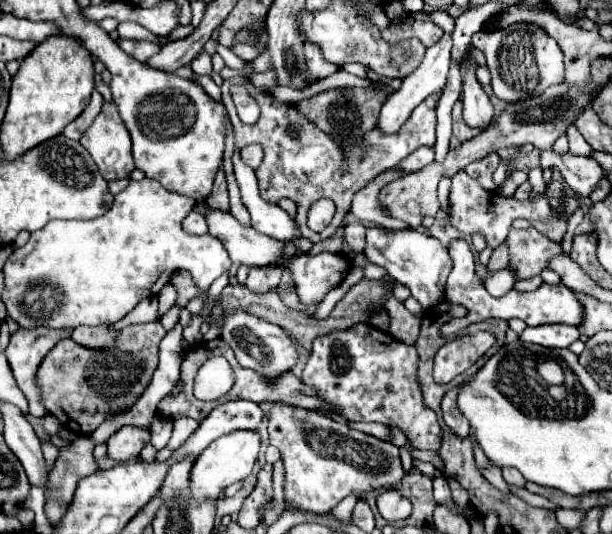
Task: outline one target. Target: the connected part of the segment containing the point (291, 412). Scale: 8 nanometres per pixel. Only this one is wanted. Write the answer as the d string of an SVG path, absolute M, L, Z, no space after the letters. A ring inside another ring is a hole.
M272 405L268 411L270 445L280 449L286 467L284 501L300 511L328 513L348 493L368 493L396 487L404 477L400 449L388 441L350 429L344 421L292 405Z

